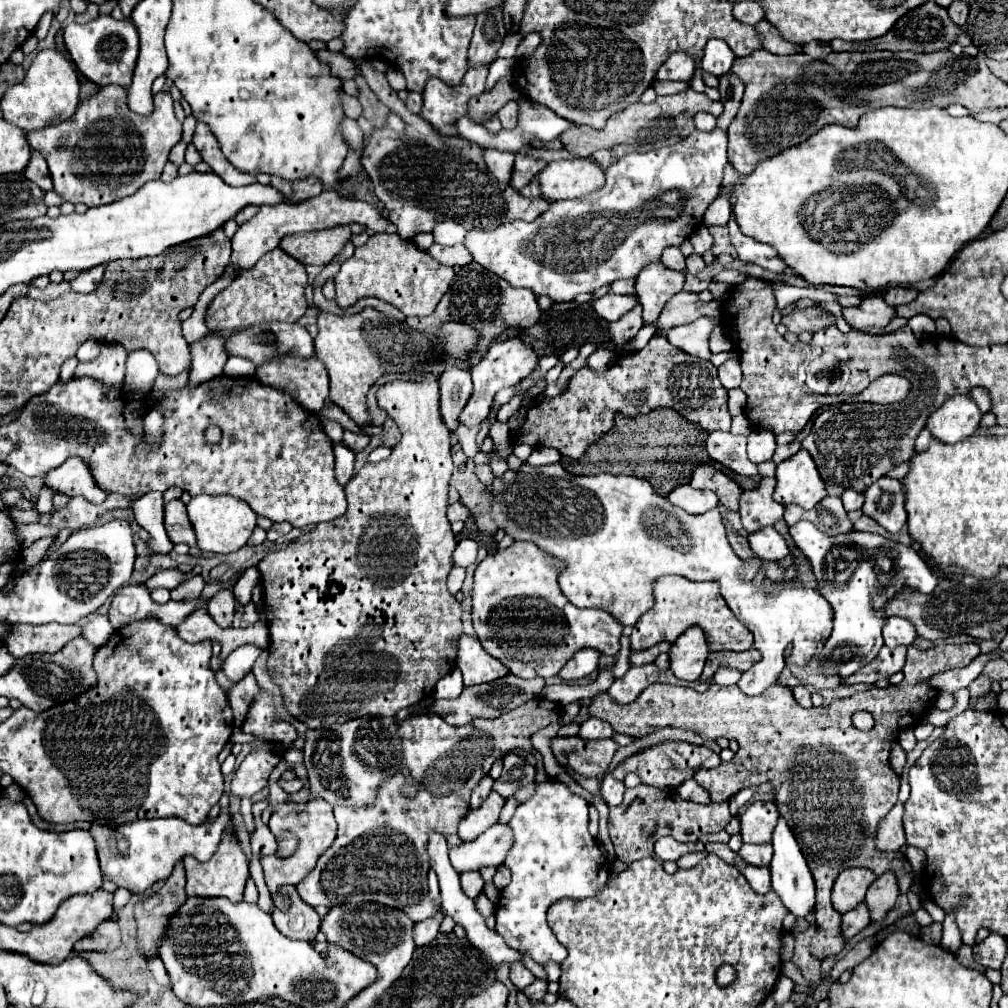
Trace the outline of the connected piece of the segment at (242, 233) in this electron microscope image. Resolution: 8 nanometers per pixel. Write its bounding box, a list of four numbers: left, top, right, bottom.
[231,191,387,269]

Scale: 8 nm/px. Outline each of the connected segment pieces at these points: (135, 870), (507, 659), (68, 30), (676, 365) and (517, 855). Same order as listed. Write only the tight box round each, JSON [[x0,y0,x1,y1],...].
[[89,809,233,893],[471,541,623,677],[65,15,139,85],[513,335,731,459],[495,779,609,963]]

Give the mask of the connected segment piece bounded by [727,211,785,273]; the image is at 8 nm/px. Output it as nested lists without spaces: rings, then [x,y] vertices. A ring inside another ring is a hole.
[[[733,211],[727,226],[731,243],[733,243],[733,247],[737,249],[741,261],[755,263],[755,265],[759,265],[759,267],[763,267],[763,269],[769,269],[769,271],[773,271],[773,273],[783,273],[785,263],[775,255],[775,249],[771,249],[769,245],[759,243],[759,241],[753,241],[751,237],[743,235],[741,229],[739,229],[739,225],[737,225]]]

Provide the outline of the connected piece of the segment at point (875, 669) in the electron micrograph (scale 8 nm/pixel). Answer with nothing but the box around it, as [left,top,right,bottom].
[843,647,905,685]

